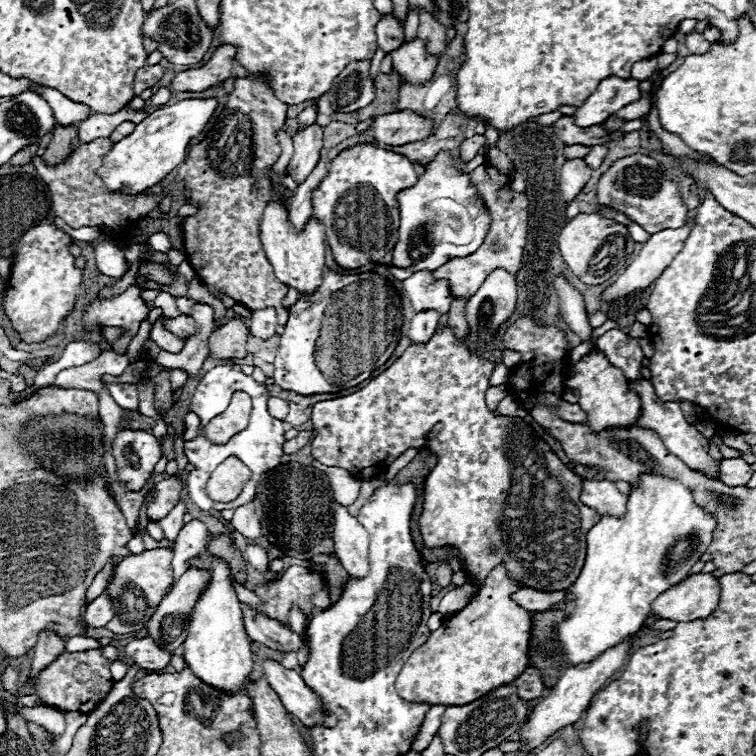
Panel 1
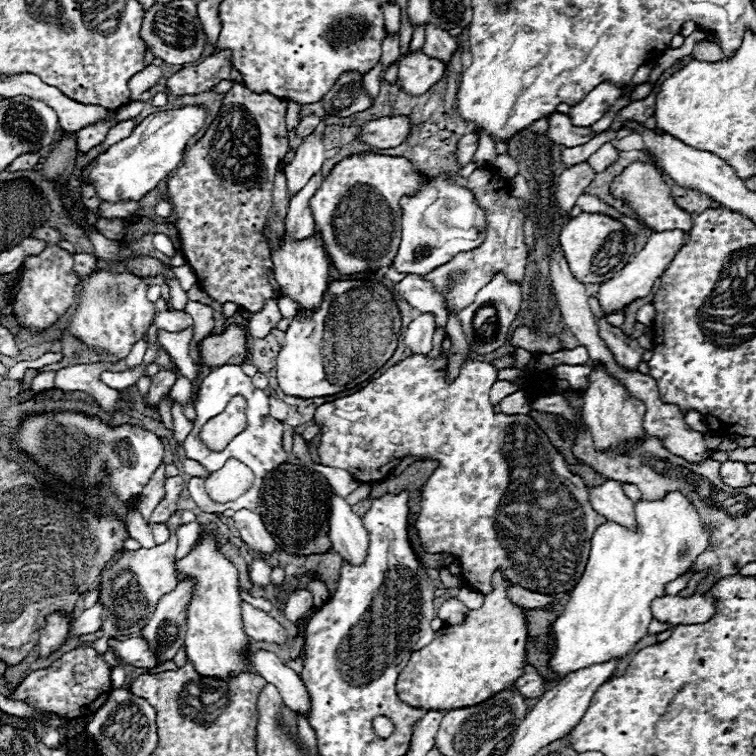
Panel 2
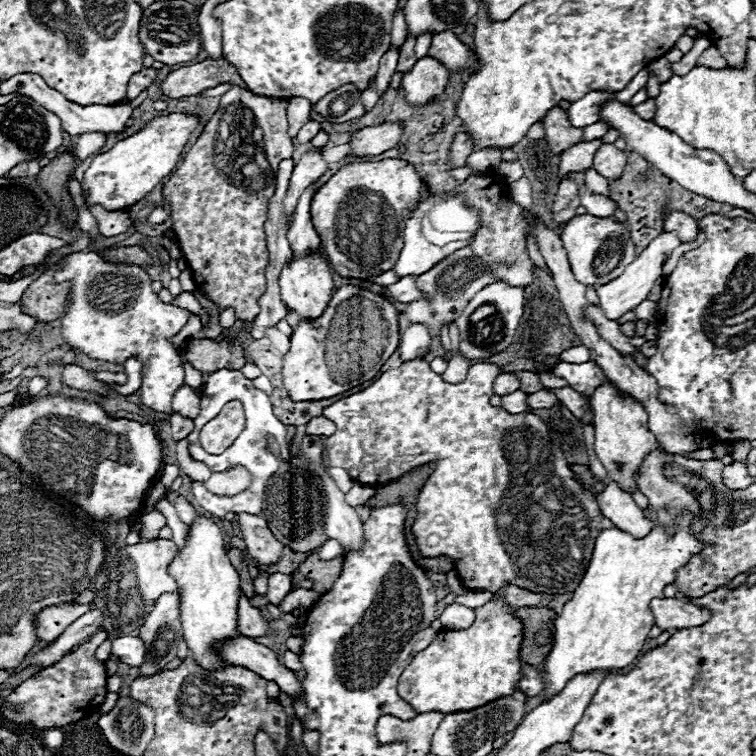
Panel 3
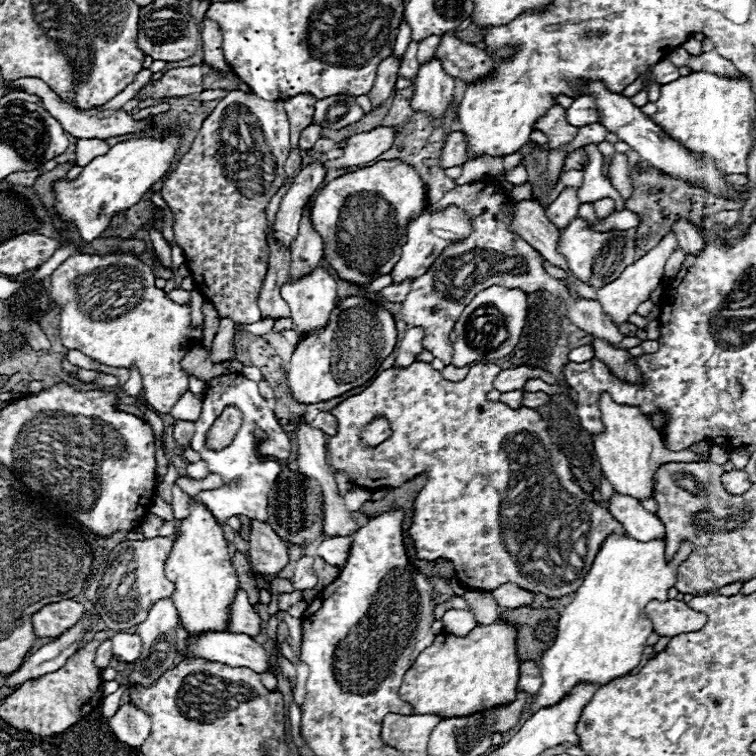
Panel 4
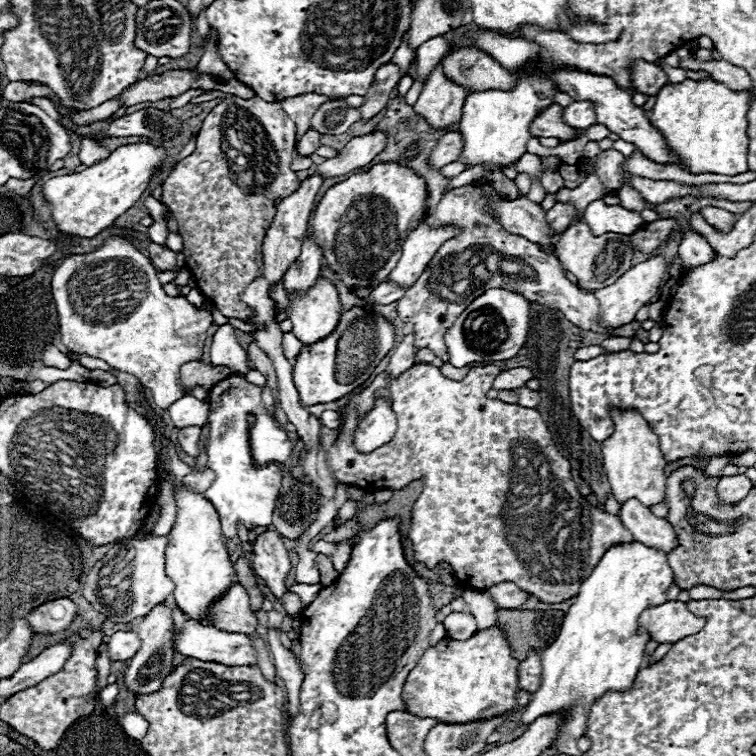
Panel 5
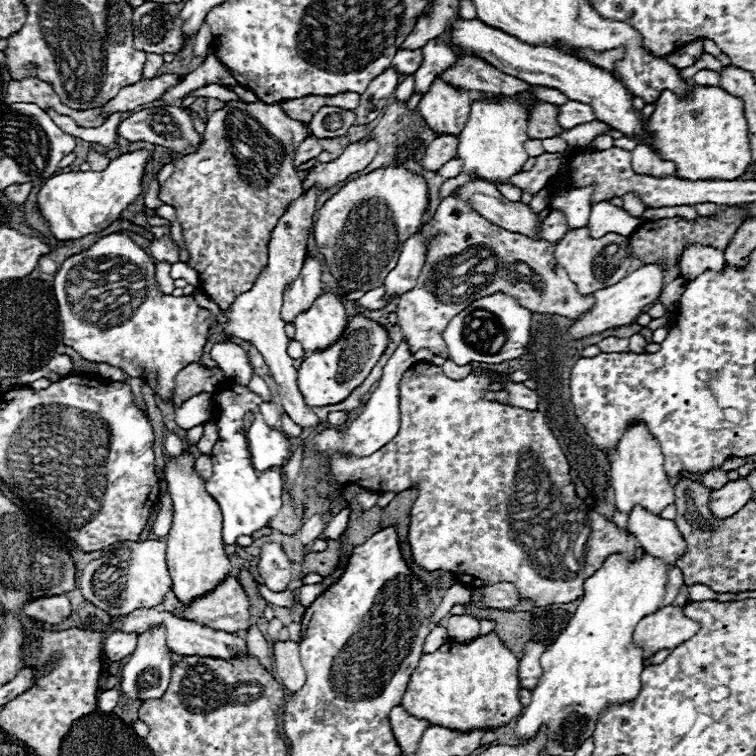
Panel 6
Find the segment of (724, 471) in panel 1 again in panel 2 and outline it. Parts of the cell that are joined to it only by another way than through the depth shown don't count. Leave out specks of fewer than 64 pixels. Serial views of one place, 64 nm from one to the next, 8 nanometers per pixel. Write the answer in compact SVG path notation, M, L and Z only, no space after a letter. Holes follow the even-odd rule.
M724 462L720 466L720 476L724 480L724 484L732 486L732 488L744 488L752 484L752 474L746 470L744 462Z

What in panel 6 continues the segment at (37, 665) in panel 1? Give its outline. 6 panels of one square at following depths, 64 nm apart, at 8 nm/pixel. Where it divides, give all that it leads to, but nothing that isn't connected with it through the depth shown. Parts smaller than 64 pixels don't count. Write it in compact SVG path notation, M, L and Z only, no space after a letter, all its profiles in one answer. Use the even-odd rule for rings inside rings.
M64 594L62 596L42 596L36 600L28 600L24 604L24 612L42 624L60 624L72 614L72 604Z

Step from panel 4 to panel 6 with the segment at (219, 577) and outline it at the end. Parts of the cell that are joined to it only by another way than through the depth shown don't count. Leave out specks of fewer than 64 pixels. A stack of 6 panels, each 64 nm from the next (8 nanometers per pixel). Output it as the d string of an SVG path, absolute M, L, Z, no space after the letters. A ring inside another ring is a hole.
M184 450L178 458L170 456L164 466L164 480L174 508L172 528L166 536L168 572L172 576L174 592L184 604L216 588L230 570L230 560L222 542L222 512L218 502L206 492L202 476L194 470L194 462L196 458Z

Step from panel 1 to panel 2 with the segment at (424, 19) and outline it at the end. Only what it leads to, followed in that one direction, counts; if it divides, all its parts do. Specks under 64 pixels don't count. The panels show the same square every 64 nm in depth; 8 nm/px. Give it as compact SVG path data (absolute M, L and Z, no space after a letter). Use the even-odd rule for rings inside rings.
M434 24L426 26L426 42L424 42L424 54L438 58L446 64L450 64L454 52L458 50L458 42L450 32L436 28Z

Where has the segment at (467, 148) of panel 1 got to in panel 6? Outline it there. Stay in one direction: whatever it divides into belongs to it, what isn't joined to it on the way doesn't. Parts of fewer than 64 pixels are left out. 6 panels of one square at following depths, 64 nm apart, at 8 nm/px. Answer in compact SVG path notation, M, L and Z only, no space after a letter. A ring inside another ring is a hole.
M438 136L436 140L432 140L428 144L426 154L422 158L422 166L426 170L436 172L442 164L446 164L452 158L456 158L458 144L460 144L460 140L456 136Z

